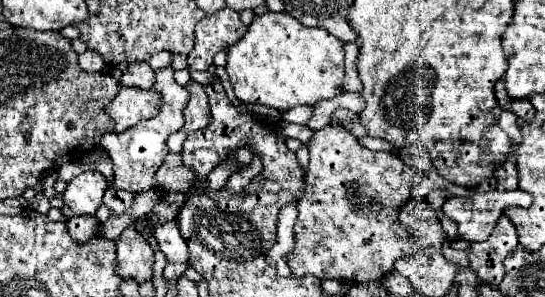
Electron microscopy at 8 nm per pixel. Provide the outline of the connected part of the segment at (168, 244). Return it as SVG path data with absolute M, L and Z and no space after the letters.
M166 221L166 223L152 223L152 231L154 237L158 241L160 251L168 257L168 261L176 263L176 261L188 261L188 247L186 241L182 239L182 233L178 229L178 221Z

